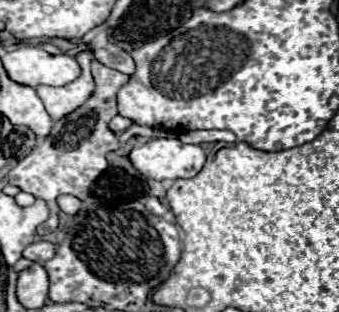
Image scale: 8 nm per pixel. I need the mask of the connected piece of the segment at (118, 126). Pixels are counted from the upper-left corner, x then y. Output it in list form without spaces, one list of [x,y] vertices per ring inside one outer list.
[[[115,115],[115,117],[111,119],[111,123],[109,123],[109,129],[111,129],[113,133],[123,133],[123,131],[129,129],[131,125],[133,125],[131,119],[125,119],[125,117],[121,117],[121,115]]]

